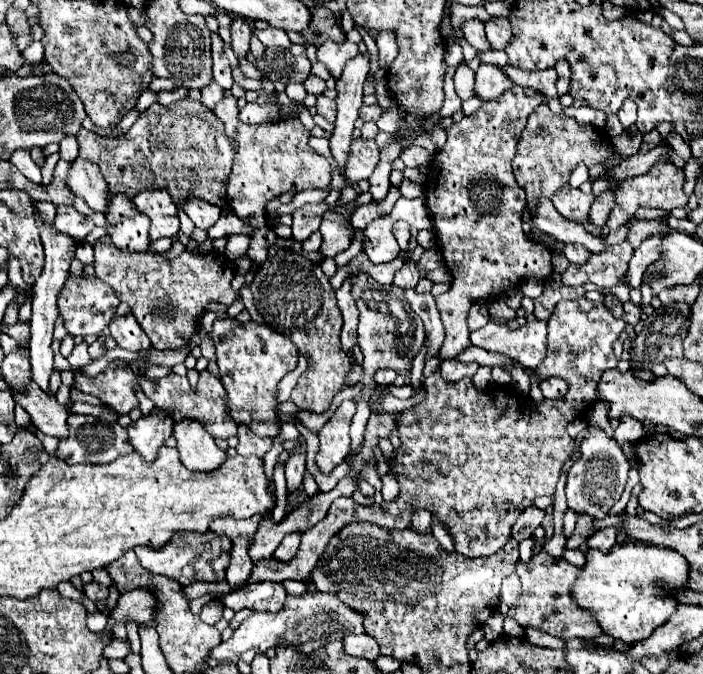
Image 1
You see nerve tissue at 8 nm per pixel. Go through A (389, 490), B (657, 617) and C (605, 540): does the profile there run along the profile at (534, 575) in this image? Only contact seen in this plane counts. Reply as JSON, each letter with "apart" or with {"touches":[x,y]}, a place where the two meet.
{"A":"apart","B":{"touches":[581,607]},"C":"apart"}

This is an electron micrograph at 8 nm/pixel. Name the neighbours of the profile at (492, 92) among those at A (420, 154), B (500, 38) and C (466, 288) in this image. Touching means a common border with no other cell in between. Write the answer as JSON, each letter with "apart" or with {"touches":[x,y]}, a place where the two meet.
{"A":"apart","B":"apart","C":{"touches":[499,96]}}

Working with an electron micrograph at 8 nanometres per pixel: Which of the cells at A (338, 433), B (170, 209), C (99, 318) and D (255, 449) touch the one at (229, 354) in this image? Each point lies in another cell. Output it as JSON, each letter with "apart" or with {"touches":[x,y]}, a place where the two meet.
{"A":"apart","B":"apart","C":"apart","D":{"touches":[255,432]}}

